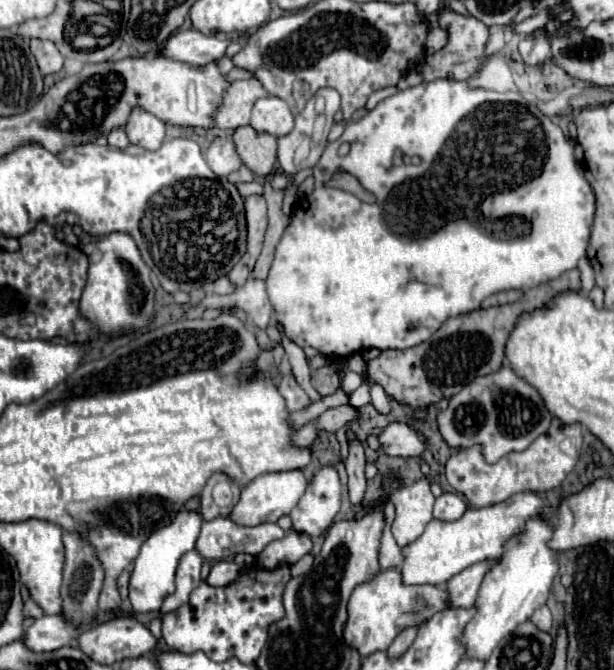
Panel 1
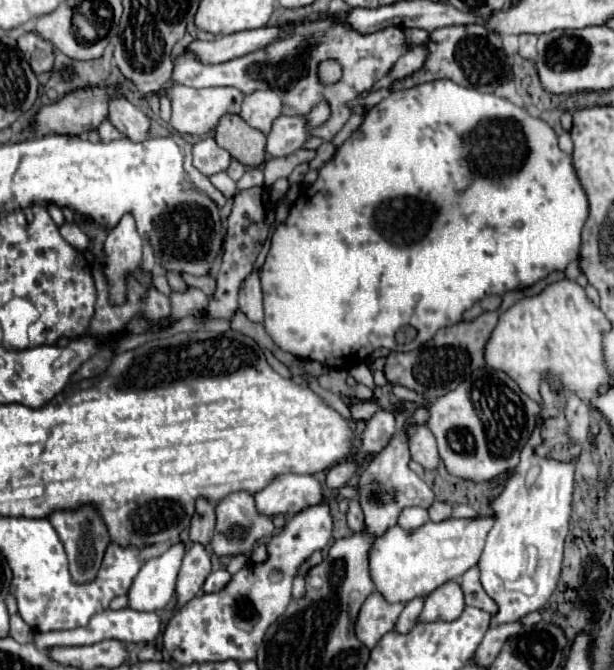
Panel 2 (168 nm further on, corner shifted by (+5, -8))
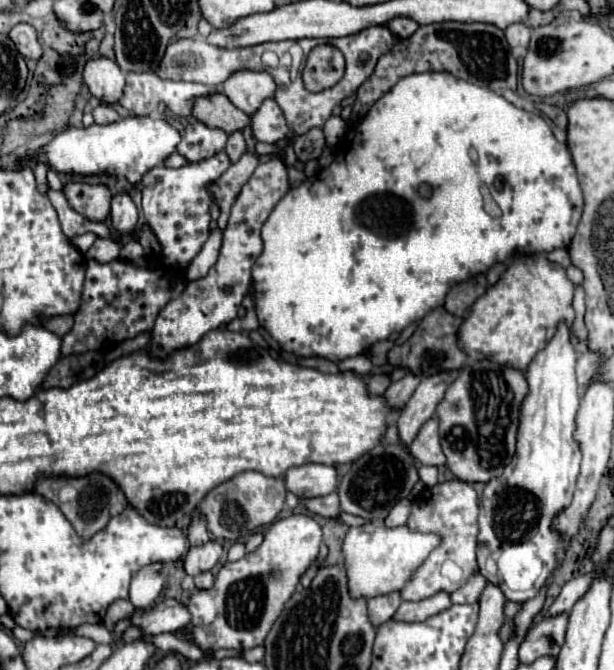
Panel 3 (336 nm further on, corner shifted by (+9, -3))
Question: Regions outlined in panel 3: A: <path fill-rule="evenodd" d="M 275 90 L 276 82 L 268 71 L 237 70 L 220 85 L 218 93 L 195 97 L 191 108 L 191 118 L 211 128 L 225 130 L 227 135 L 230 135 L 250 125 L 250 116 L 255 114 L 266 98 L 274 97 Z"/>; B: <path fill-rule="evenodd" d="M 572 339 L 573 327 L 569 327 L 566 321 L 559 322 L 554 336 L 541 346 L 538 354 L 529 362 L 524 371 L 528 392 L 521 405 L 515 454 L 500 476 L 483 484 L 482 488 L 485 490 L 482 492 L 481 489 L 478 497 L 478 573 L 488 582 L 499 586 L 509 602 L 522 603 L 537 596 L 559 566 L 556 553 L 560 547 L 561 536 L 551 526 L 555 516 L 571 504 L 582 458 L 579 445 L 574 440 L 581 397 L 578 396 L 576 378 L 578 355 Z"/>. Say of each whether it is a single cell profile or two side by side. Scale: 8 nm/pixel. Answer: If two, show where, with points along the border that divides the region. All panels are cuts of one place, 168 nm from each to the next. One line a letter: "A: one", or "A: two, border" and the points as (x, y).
A: two, border (219, 91), (234, 105), (249, 116)
B: one

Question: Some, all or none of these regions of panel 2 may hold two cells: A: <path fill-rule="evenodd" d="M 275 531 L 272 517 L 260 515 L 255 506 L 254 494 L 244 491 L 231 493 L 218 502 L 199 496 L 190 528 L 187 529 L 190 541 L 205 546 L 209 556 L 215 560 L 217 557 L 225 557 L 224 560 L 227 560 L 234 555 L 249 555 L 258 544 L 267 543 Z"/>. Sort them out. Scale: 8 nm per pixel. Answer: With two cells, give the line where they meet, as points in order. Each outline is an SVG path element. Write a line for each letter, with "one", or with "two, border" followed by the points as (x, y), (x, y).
A: two, border (216, 502), (214, 509), (215, 526), (206, 546)

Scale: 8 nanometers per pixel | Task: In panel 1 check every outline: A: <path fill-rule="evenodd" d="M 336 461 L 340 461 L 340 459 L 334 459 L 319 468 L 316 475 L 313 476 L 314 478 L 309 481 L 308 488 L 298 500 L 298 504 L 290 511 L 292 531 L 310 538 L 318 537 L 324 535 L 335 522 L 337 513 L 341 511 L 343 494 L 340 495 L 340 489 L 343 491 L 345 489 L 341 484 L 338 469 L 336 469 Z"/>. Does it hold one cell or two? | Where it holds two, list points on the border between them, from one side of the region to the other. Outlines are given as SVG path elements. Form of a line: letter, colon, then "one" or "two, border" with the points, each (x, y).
A: one

